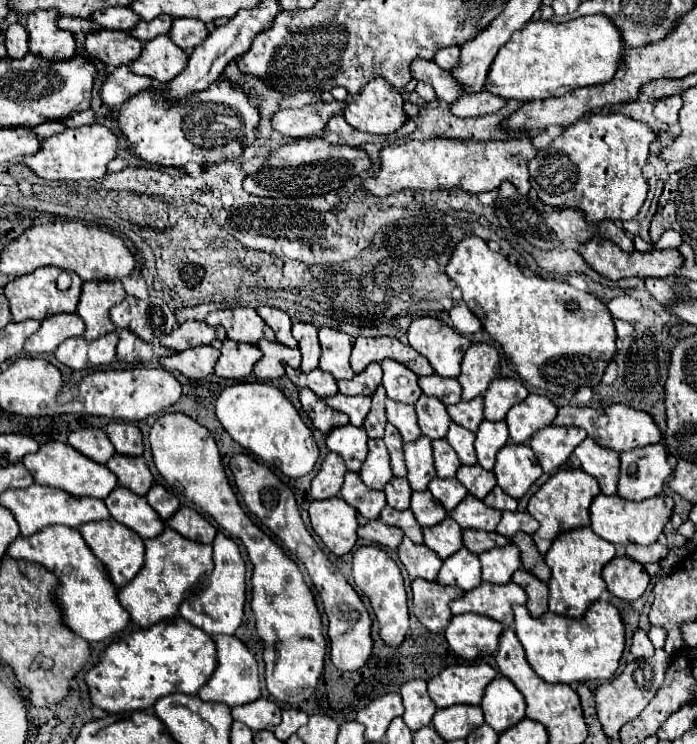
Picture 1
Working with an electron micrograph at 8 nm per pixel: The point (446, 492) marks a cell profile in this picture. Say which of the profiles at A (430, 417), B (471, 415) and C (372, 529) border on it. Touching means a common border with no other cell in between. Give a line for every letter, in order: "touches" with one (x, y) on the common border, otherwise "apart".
A: apart
B: apart
C: apart

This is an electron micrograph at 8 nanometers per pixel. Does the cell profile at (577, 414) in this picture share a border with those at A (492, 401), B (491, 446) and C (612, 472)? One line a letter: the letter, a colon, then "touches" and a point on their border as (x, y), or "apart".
A: apart
B: apart
C: touches (602, 445)

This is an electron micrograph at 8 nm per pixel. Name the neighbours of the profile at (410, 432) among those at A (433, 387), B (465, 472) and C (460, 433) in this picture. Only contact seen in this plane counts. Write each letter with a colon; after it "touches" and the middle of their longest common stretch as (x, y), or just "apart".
A: apart
B: apart
C: apart

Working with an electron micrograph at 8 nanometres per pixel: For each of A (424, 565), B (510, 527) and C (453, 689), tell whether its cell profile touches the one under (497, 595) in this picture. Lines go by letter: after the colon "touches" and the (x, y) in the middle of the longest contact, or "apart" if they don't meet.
A: apart
B: apart
C: apart

